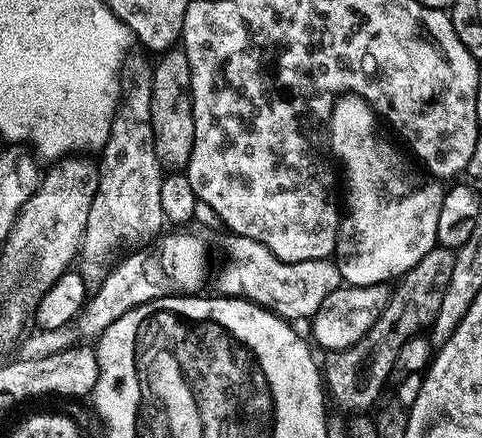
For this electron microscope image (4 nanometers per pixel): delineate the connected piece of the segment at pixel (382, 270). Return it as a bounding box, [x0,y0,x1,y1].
[329,94,442,287]

